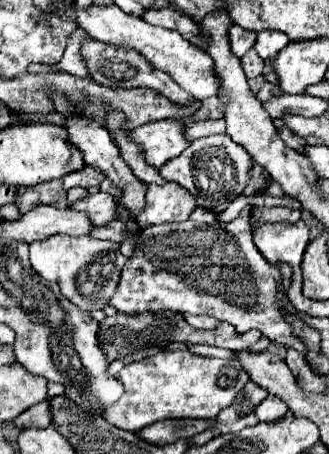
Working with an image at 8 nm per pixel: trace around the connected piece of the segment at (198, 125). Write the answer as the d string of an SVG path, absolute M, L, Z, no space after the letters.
M209 119L209 121L193 121L189 125L185 125L185 135L187 141L195 141L199 137L207 137L213 133L225 133L225 121L223 119Z

